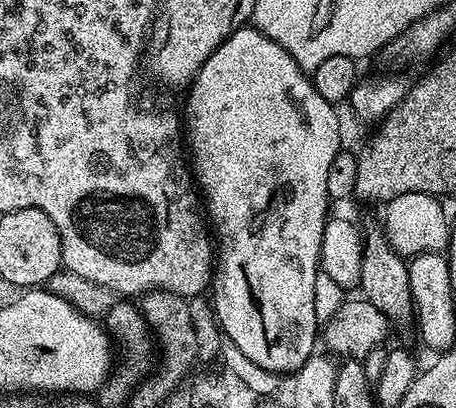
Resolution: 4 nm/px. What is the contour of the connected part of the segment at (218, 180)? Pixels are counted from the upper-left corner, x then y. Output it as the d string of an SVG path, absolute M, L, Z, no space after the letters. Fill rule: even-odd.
M253 27L237 29L231 37L224 39L224 43L220 43L220 47L216 47L216 51L212 51L212 55L208 55L208 59L190 82L186 95L184 141L188 146L188 161L192 166L192 176L196 182L197 192L204 202L204 209L217 241L216 268L212 273L213 313L221 332L228 339L232 339L252 363L258 364L268 372L294 375L315 352L314 337L316 341L320 333L320 322L316 315L313 292L316 275L320 271L322 236L328 220L326 205L331 204L328 195L328 170L332 159L336 159L336 155L343 148L342 137L338 134L338 113L334 110L337 108L331 102L326 101L324 95L320 95L320 91L316 91L307 70L301 69L296 59L292 59L292 55L288 55L288 51L280 47L280 43L268 39L268 35L264 35L259 29Z

